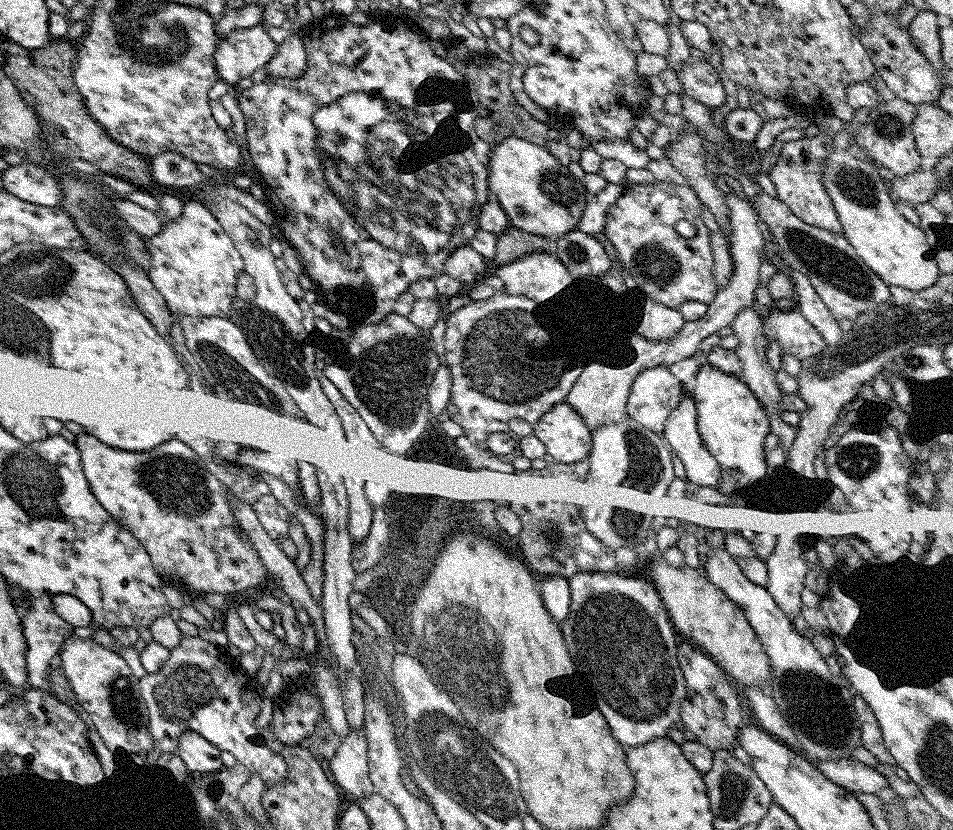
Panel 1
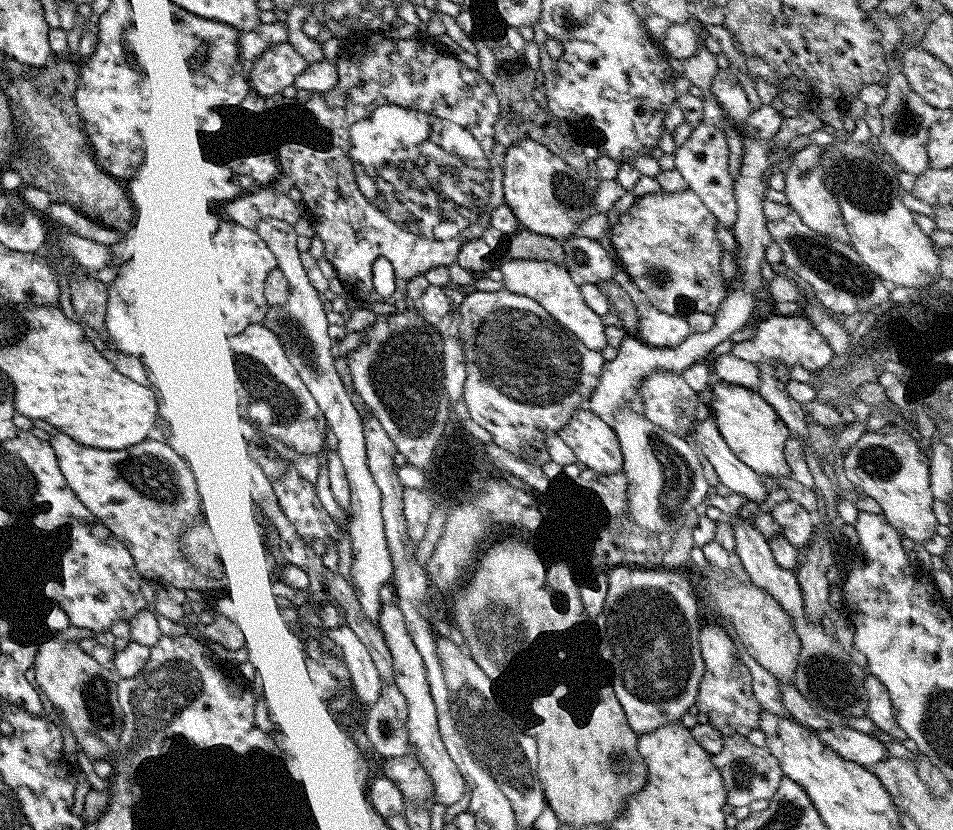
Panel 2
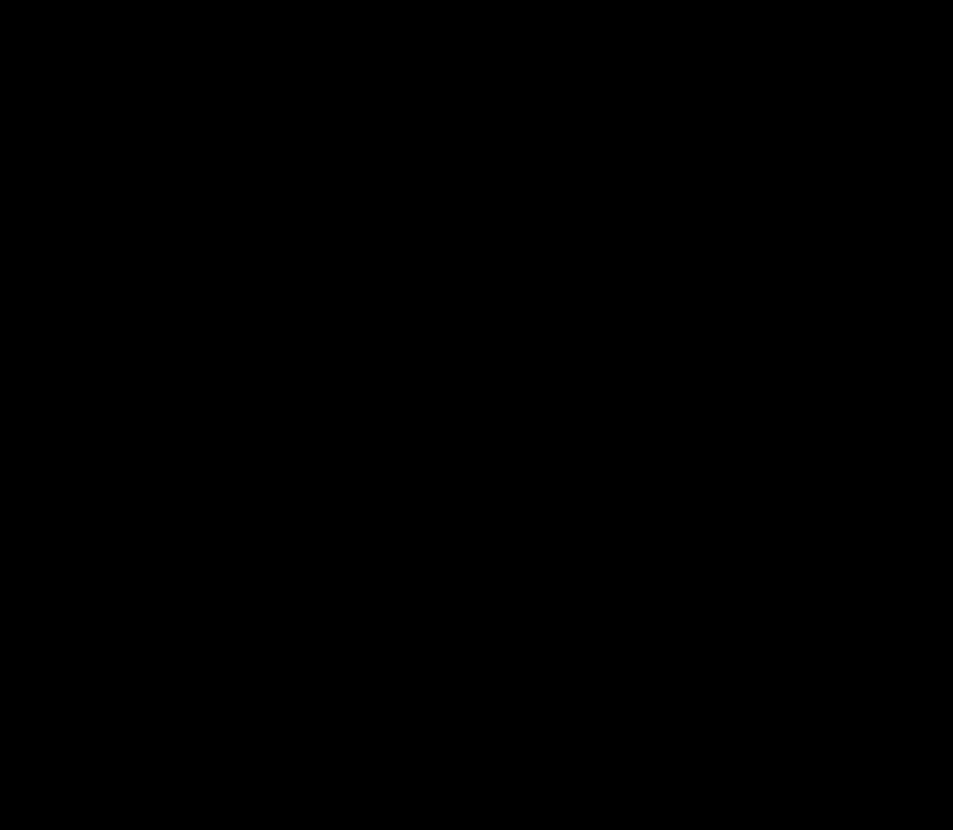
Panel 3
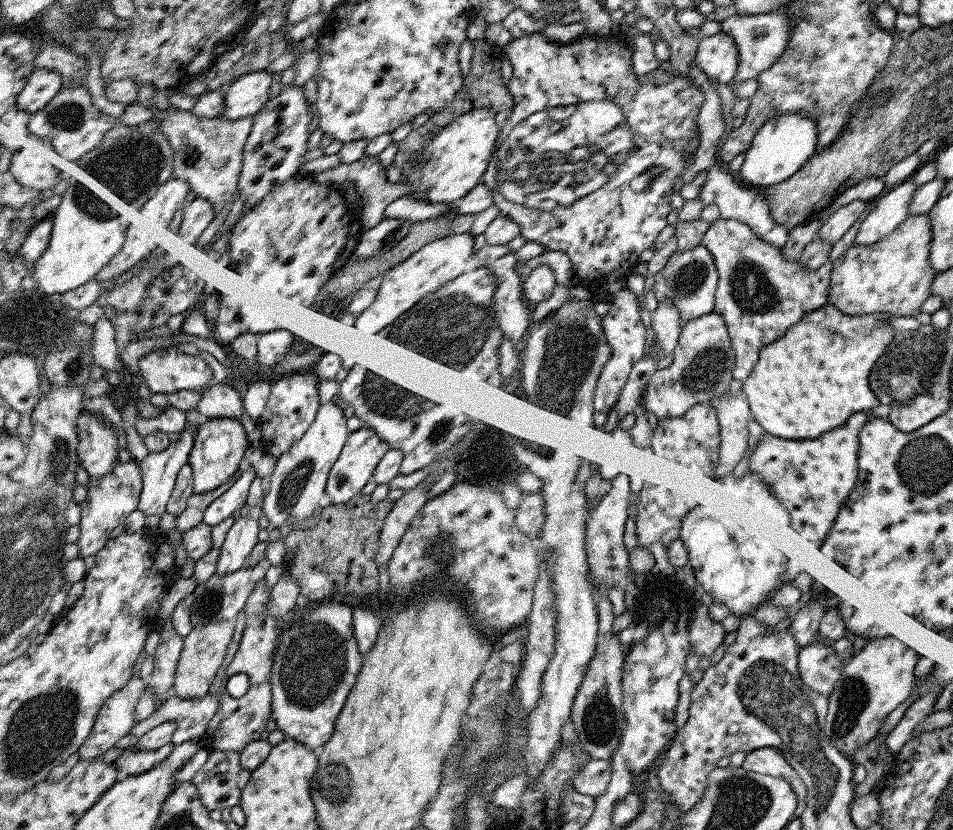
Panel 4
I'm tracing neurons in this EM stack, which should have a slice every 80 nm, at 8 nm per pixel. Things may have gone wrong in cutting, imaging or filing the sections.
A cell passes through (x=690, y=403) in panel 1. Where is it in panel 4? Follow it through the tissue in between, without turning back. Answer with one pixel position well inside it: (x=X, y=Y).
(x=225, y=506)

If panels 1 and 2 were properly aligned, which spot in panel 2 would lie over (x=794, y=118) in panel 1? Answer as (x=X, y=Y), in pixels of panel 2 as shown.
(x=815, y=122)

